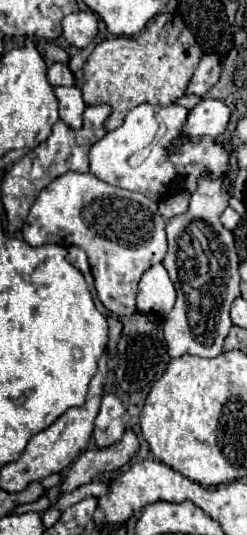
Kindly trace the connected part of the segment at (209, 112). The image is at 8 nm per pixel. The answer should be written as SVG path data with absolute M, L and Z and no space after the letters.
M203 99L197 107L191 109L189 119L185 123L187 135L211 135L217 139L231 117L231 107L219 99Z

